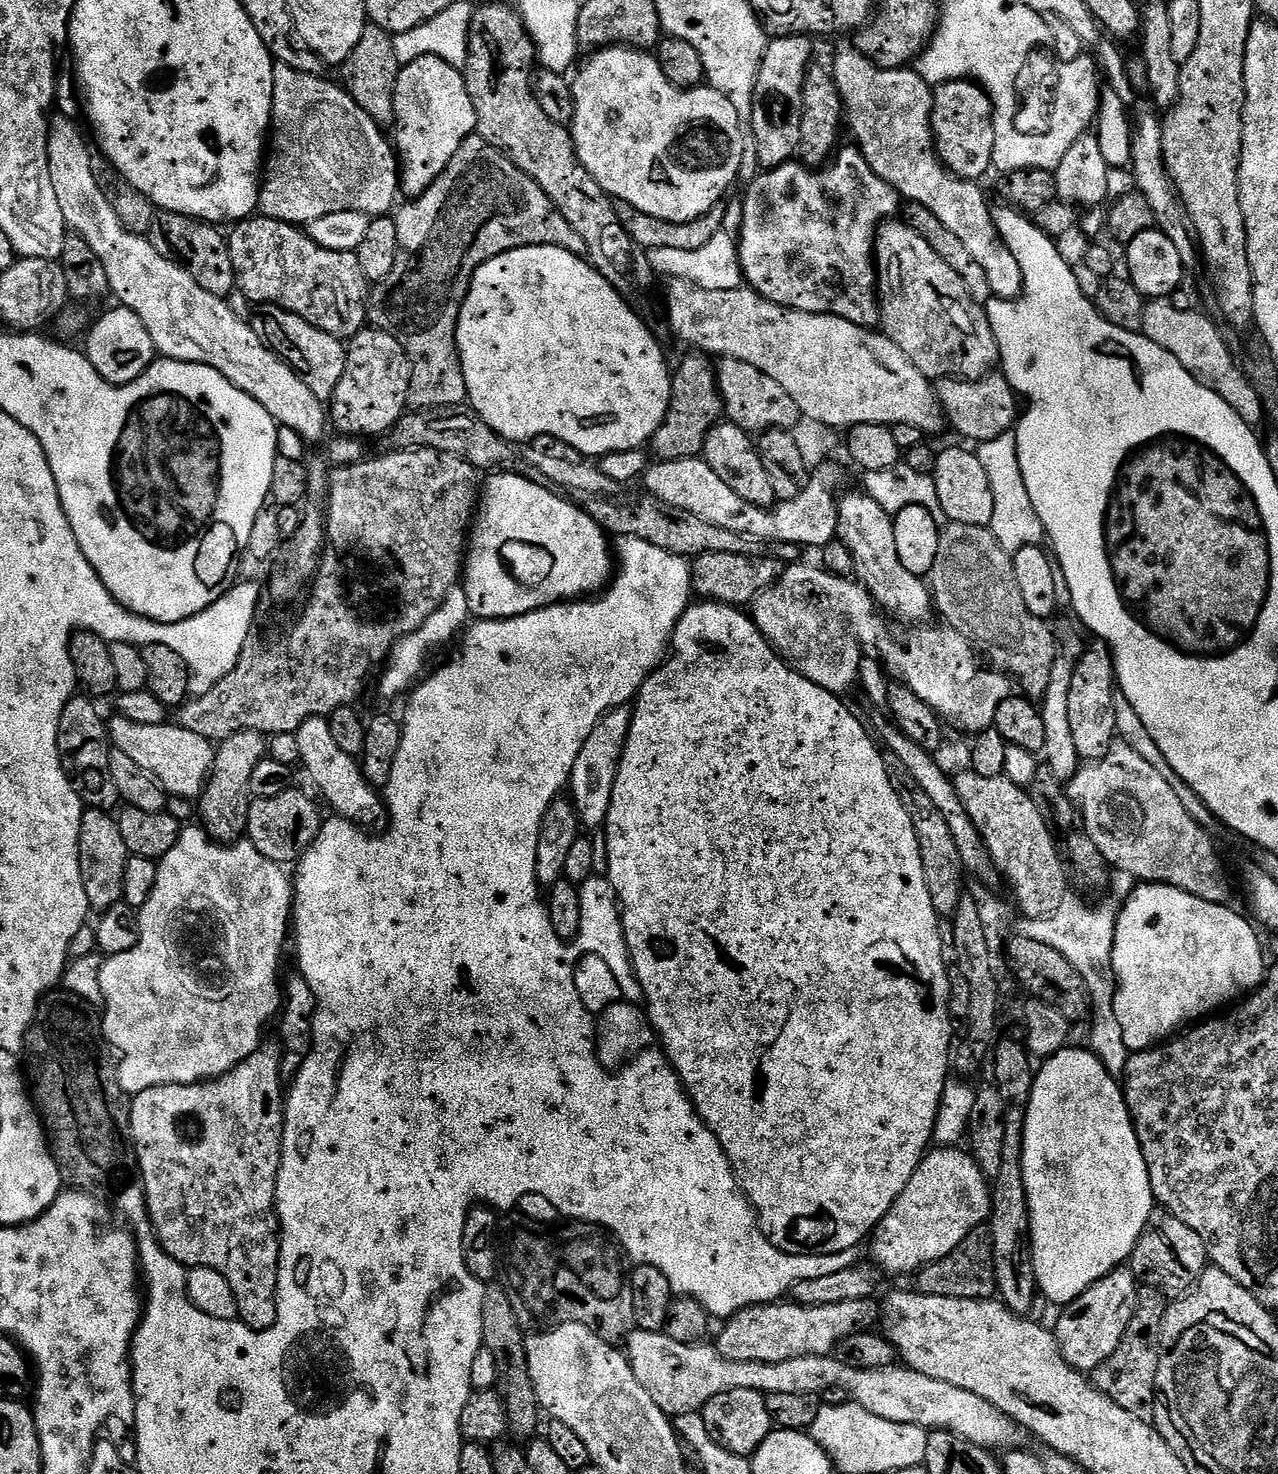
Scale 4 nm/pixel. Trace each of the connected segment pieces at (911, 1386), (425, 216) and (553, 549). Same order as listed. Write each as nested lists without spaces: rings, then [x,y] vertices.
[[[632,1330],[627,1333],[628,1348],[626,1355],[628,1364],[634,1370],[634,1378],[654,1398],[654,1402],[663,1412],[672,1418],[683,1418],[689,1414],[696,1414],[703,1409],[710,1398],[718,1398],[718,1394],[726,1394],[726,1390],[758,1390],[765,1396],[770,1394],[806,1394],[807,1396],[823,1397],[823,1392],[832,1392],[837,1388],[845,1392],[851,1403],[864,1407],[870,1414],[878,1418],[889,1419],[890,1422],[912,1424],[925,1430],[938,1432],[953,1432],[971,1444],[980,1448],[997,1450],[1012,1450],[1020,1446],[1026,1433],[1020,1425],[1015,1424],[1002,1410],[990,1406],[978,1394],[970,1394],[970,1390],[958,1390],[958,1386],[950,1386],[946,1382],[938,1382],[938,1378],[926,1378],[926,1374],[918,1374],[913,1368],[907,1366],[893,1366],[879,1368],[878,1370],[858,1370],[849,1364],[843,1364],[835,1355],[807,1356],[806,1358],[790,1358],[787,1362],[734,1362],[721,1358],[711,1347],[703,1348],[703,1343],[683,1344],[674,1342],[674,1339],[665,1335],[663,1331],[642,1332]]]
[[[471,135],[458,146],[458,154],[450,158],[446,170],[423,194],[407,201],[408,205],[395,213],[398,226],[398,262],[394,270],[380,284],[371,289],[368,297],[367,323],[388,332],[406,350],[412,363],[408,408],[412,410],[452,410],[463,405],[468,398],[466,378],[462,374],[460,351],[456,341],[458,318],[464,305],[470,282],[483,264],[506,254],[510,250],[530,246],[554,246],[570,250],[576,256],[588,256],[588,244],[562,218],[550,202],[546,190],[530,178],[510,158],[503,156],[490,142]]]
[[[498,472],[487,477],[482,488],[482,495],[474,523],[470,529],[470,539],[466,545],[466,563],[462,569],[462,586],[466,590],[468,611],[473,617],[482,620],[512,620],[515,616],[524,616],[527,612],[537,612],[539,608],[549,608],[551,604],[563,604],[577,598],[588,598],[608,587],[614,575],[614,552],[608,549],[609,533],[594,522],[583,507],[580,508],[571,499],[557,494],[543,483],[526,482],[509,472]]]

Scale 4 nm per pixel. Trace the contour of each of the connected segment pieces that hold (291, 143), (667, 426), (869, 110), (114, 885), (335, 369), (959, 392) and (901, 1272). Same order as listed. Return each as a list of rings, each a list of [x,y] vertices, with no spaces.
[[[276,64],[272,127],[270,143],[266,148],[266,163],[262,168],[259,215],[306,226],[318,218],[326,218],[326,214],[338,214],[342,210],[358,210],[370,218],[393,211],[392,203],[400,188],[397,153],[389,137],[387,140],[380,133],[383,132],[381,125],[374,123],[366,110],[354,102],[352,95],[339,83],[336,84],[331,84],[328,78],[311,76],[285,64]]]
[[[688,355],[692,356],[686,357],[677,368],[675,365],[671,373],[670,406],[666,410],[666,418],[662,418],[662,426],[658,426],[650,441],[651,455],[657,461],[699,457],[704,451],[706,434],[710,434],[710,430],[721,423],[724,416],[724,399],[720,397],[716,381],[717,365],[707,355]]]
[[[849,50],[840,52],[836,61],[830,64],[830,71],[834,82],[838,86],[838,94],[842,94],[846,128],[852,131],[855,147],[866,158],[870,170],[878,174],[896,192],[900,193],[905,201],[921,204],[947,226],[958,239],[966,245],[966,250],[986,270],[986,279],[990,282],[990,290],[993,297],[998,300],[1016,300],[1024,291],[1024,275],[1018,266],[1018,258],[1010,254],[1010,246],[1002,242],[1002,238],[996,229],[996,223],[992,220],[992,208],[984,197],[984,192],[979,183],[963,180],[955,176],[945,168],[932,142],[932,94],[933,85],[927,84],[920,77],[919,71],[911,67],[906,68],[880,68],[874,62],[870,62],[861,52]]]
[[[88,808],[80,827],[80,877],[89,909],[93,913],[102,914],[123,901],[122,878],[126,878],[128,857],[126,842],[122,842],[122,830],[118,830],[116,816],[112,812]]]
[[[261,304],[251,309],[250,323],[254,334],[280,360],[284,360],[295,370],[298,378],[314,390],[314,394],[322,402],[331,401],[338,382],[342,382],[342,374],[346,370],[345,341],[337,336],[326,334],[326,330],[318,330],[318,326],[310,326],[298,314],[290,314],[273,304]]]
[[[989,374],[981,380],[945,378],[935,381],[934,393],[944,412],[944,419],[960,436],[983,442],[1012,432],[1018,423],[1018,397],[1002,374]]]
[[[940,1146],[929,1151],[914,1170],[906,1190],[898,1194],[894,1206],[872,1231],[872,1260],[892,1276],[908,1276],[938,1258],[946,1258],[966,1234],[981,1227],[992,1213],[989,1181],[975,1158],[956,1146]]]

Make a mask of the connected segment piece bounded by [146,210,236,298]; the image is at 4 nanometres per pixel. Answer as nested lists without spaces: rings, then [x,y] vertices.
[[[160,210],[152,220],[152,229],[146,235],[162,258],[182,266],[182,270],[186,270],[186,274],[190,274],[190,278],[202,286],[202,290],[210,290],[210,294],[215,296],[231,297],[231,292],[236,288],[236,275],[230,262],[228,241],[219,227],[195,220],[193,216]]]

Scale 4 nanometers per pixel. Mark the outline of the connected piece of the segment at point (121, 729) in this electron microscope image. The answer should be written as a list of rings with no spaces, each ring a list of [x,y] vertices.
[[[116,714],[113,720],[107,721],[107,725],[113,749],[128,755],[136,765],[142,766],[142,770],[153,776],[169,797],[196,798],[203,792],[208,775],[212,773],[212,763],[216,760],[213,741],[202,738],[202,734],[194,734],[194,730],[186,730],[178,722],[138,726],[138,722],[130,722]]]

